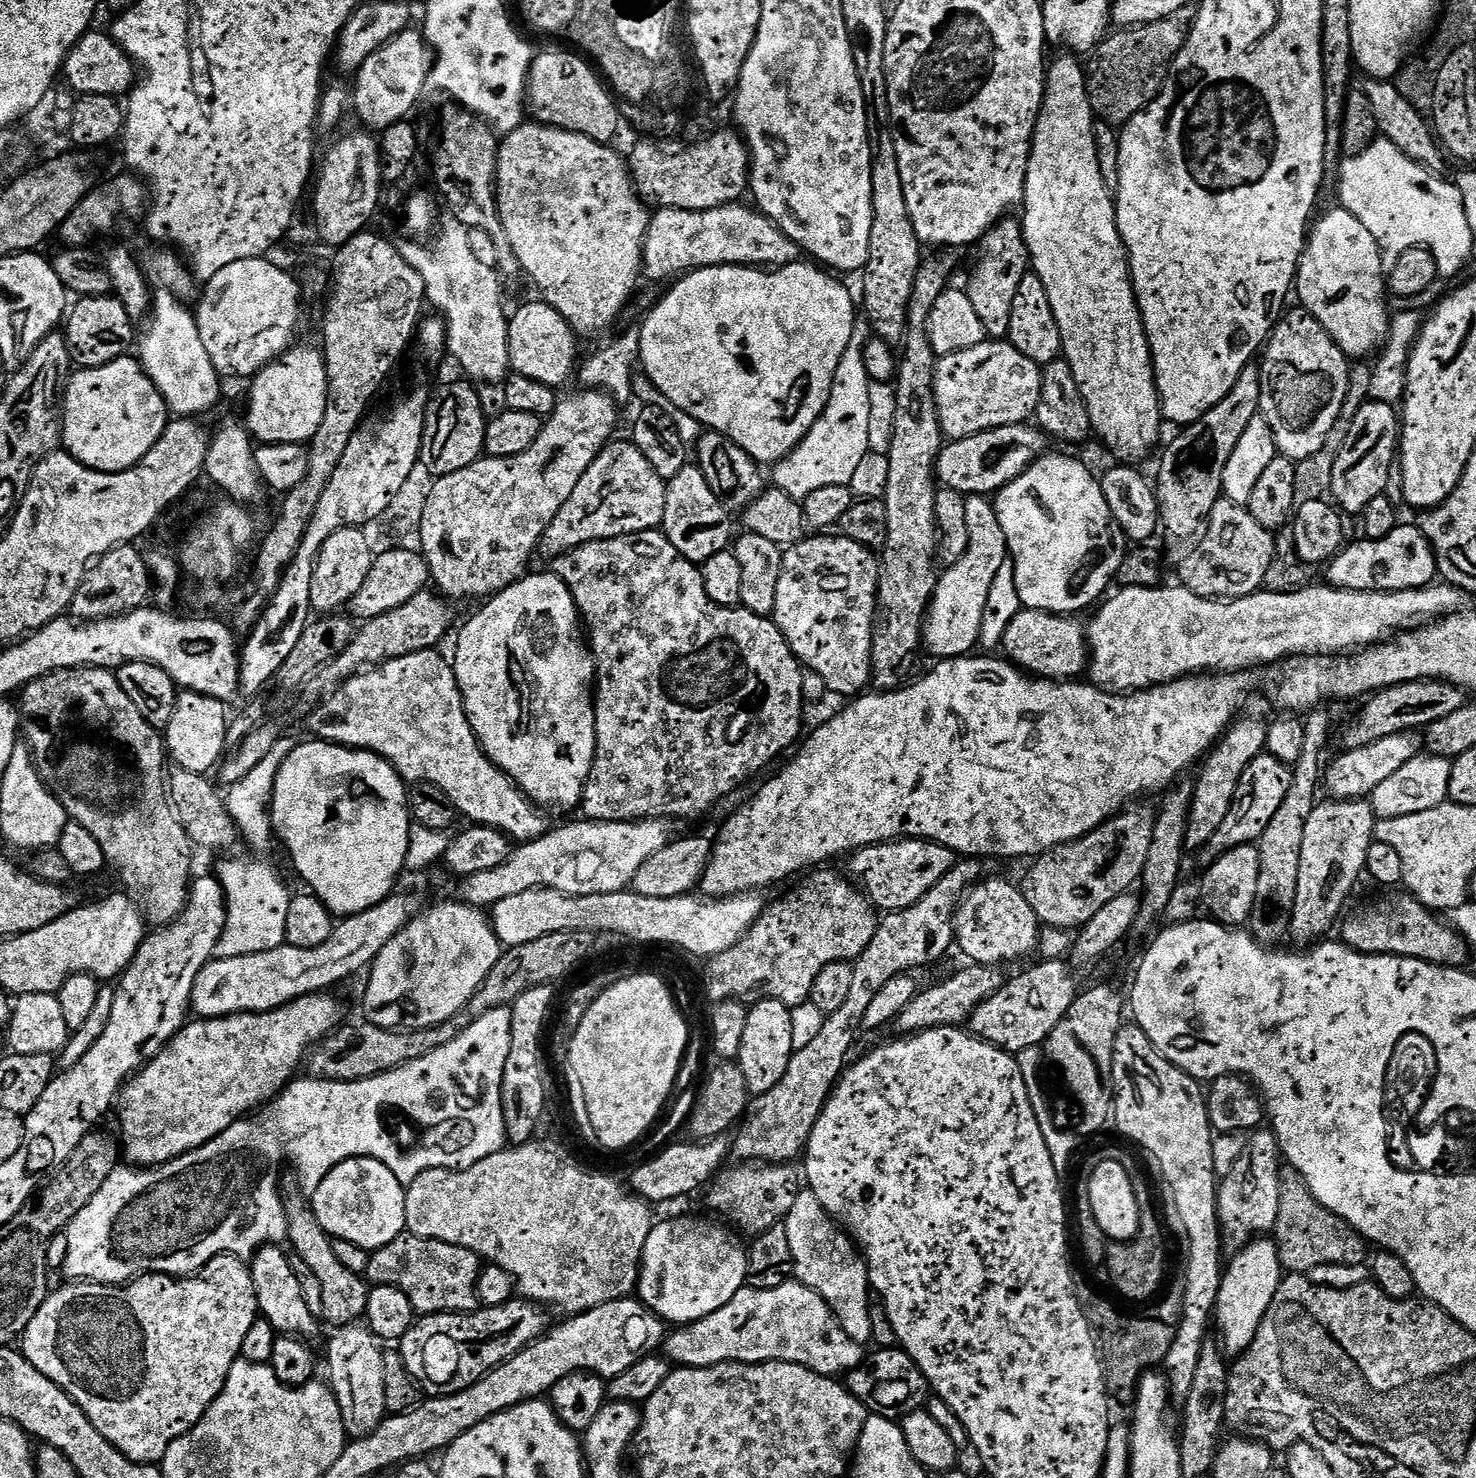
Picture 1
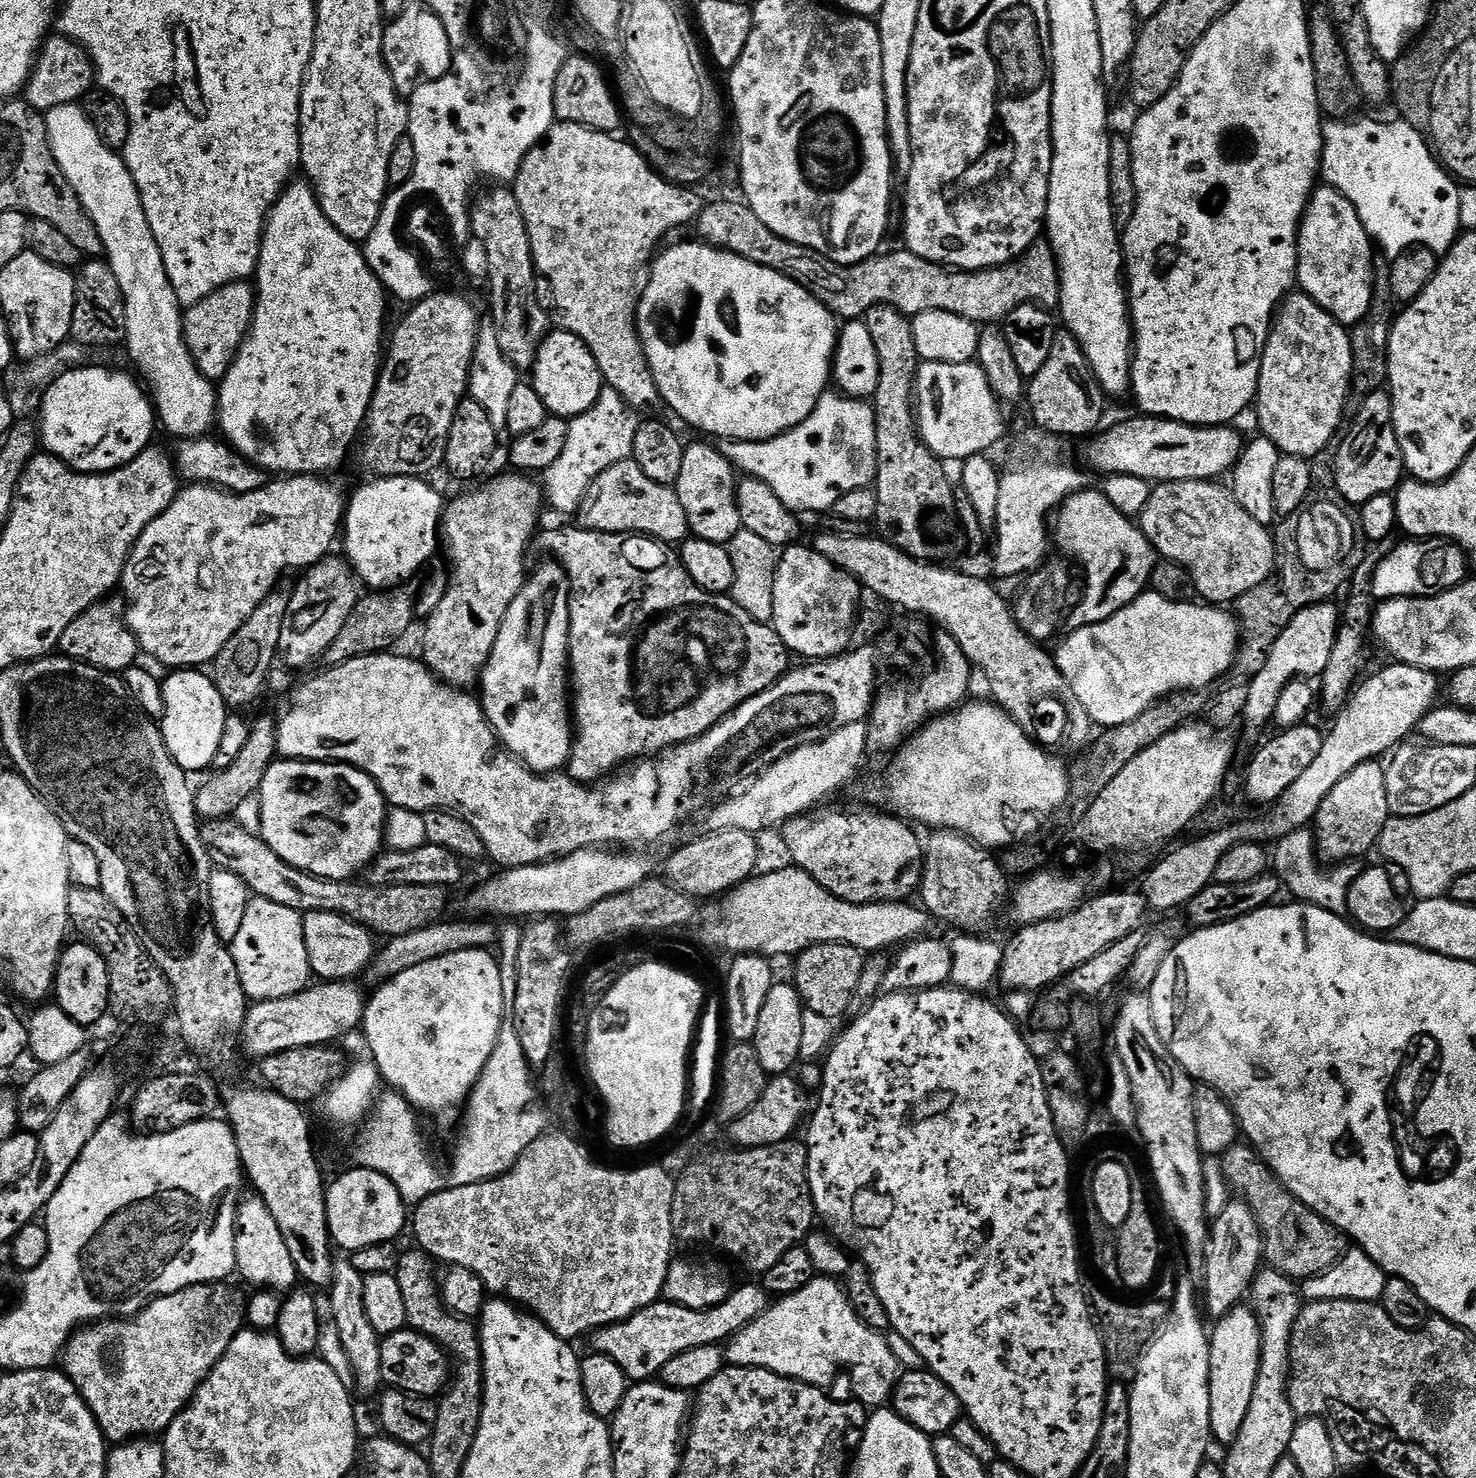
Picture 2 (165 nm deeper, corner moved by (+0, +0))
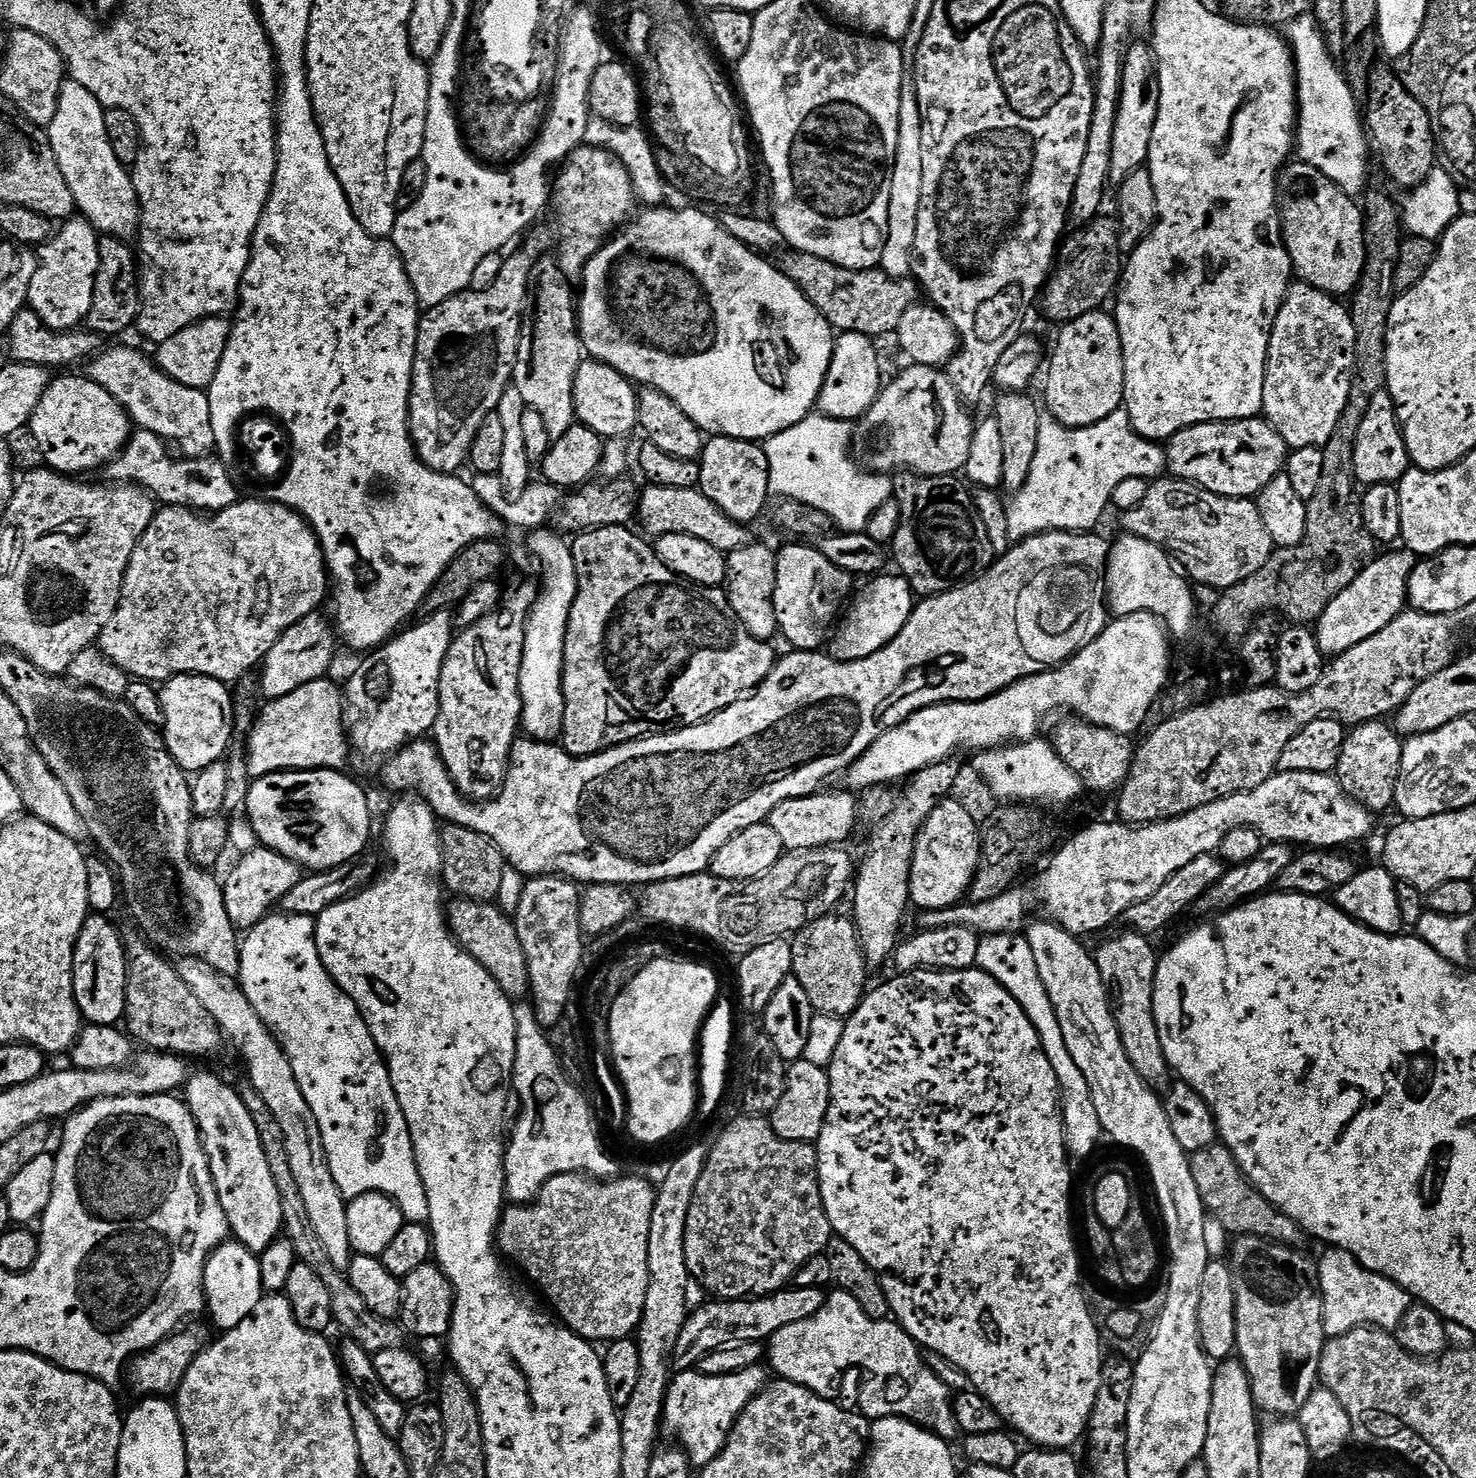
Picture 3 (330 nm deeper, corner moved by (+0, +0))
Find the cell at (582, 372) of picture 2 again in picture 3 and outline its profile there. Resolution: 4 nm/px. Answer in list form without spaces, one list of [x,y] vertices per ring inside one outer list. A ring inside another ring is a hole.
[[[585,359],[576,373],[574,386],[576,420],[597,432],[601,438],[624,438],[627,432],[637,431],[640,419],[640,402],[633,381],[614,370],[609,364]]]

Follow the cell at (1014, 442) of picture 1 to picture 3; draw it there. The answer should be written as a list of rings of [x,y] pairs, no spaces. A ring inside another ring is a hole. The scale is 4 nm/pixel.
[[[1264,418],[1217,420],[1175,432],[1167,441],[1167,471],[1175,479],[1199,484],[1219,496],[1256,498],[1266,485],[1285,471],[1288,443]]]

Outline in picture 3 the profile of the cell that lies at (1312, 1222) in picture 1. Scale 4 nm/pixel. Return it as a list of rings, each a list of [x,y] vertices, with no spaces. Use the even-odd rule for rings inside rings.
[[[1217,1142],[1210,1148],[1191,1157],[1192,1173],[1198,1182],[1198,1190],[1204,1199],[1204,1207],[1211,1219],[1222,1222],[1222,1226],[1233,1237],[1262,1236],[1267,1240],[1279,1240],[1289,1246],[1299,1245],[1302,1229],[1284,1212],[1280,1212],[1256,1189],[1245,1176],[1240,1164],[1232,1157],[1232,1151]]]

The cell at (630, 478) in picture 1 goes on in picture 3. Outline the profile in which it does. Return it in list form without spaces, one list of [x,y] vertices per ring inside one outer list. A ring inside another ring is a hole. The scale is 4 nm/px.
[[[652,486],[639,495],[638,520],[644,523],[645,533],[653,532],[663,538],[681,532],[687,536],[697,536],[703,540],[721,542],[732,532],[733,521],[718,507],[717,501],[709,493],[696,488],[681,486]]]

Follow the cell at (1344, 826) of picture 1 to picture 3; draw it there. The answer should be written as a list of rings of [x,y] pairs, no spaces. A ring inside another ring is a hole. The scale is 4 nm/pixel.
[[[1383,719],[1367,720],[1364,724],[1357,724],[1344,737],[1342,754],[1338,765],[1338,776],[1345,788],[1362,804],[1367,804],[1373,810],[1393,807],[1396,798],[1396,787],[1402,766],[1402,754],[1405,741],[1398,735],[1395,727]]]

